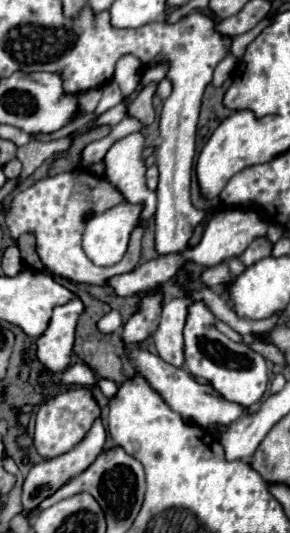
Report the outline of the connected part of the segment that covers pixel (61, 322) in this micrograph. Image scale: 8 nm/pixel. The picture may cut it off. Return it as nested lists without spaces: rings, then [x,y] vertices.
[[[78,297],[54,307],[52,321],[36,341],[36,359],[50,371],[64,371],[72,361],[74,329],[84,305]]]

